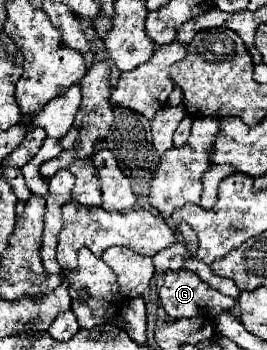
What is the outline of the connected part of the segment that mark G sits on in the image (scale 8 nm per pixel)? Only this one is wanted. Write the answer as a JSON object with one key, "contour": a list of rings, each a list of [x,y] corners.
{"contour":[[[172,270],[164,274],[160,302],[172,318],[214,316],[236,306],[236,300],[216,292],[204,280],[200,280],[200,276],[188,270]]]}

